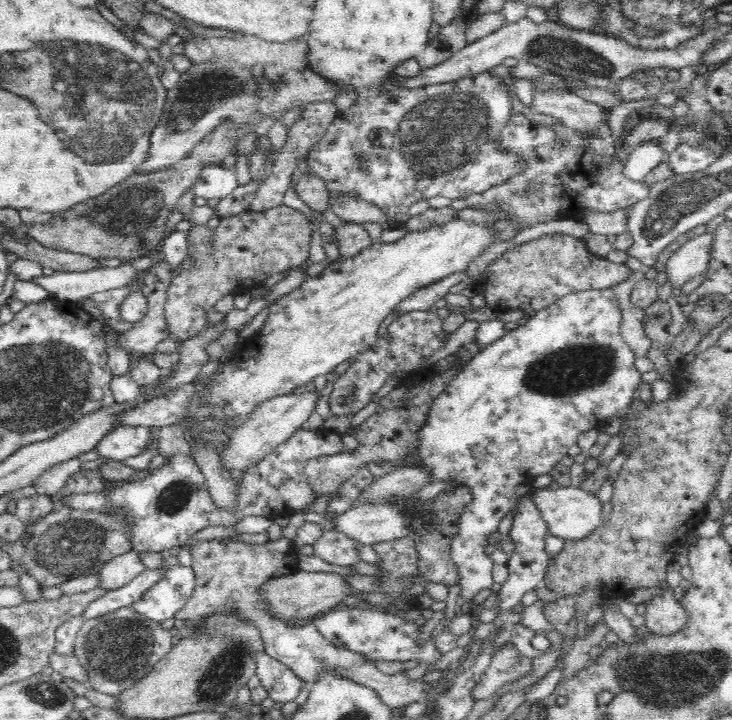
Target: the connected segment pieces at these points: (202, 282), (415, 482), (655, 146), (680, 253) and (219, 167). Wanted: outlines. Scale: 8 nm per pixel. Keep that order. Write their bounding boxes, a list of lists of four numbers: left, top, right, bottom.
[[165,205,316,342],[360,465,436,502],[623,140,667,183],[665,230,716,286],[192,161,238,199]]

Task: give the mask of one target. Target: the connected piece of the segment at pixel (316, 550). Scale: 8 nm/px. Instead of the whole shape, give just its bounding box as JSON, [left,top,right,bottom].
[313,530,360,567]

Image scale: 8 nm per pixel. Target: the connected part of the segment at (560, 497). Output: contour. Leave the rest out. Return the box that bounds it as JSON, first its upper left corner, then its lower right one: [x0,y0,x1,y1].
[527,486,601,540]

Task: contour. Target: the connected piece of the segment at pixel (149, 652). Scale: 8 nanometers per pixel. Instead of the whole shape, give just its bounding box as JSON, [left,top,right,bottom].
[76,607,172,696]

